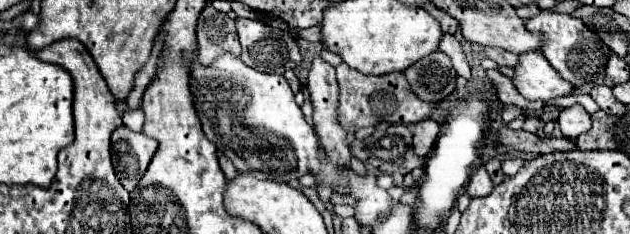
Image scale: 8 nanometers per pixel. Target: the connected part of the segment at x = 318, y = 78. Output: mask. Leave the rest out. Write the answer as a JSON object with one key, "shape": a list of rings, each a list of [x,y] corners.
{"shape":[[[320,55],[312,59],[308,73],[308,91],[314,105],[314,129],[318,131],[322,147],[332,157],[332,161],[336,161],[336,165],[348,165],[350,149],[346,143],[346,131],[336,121],[336,73],[334,67]]]}

